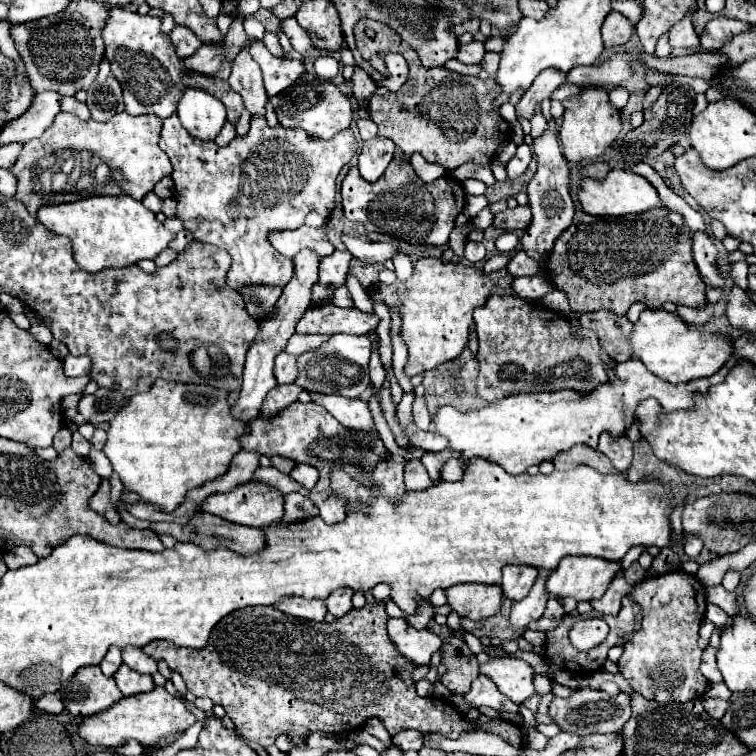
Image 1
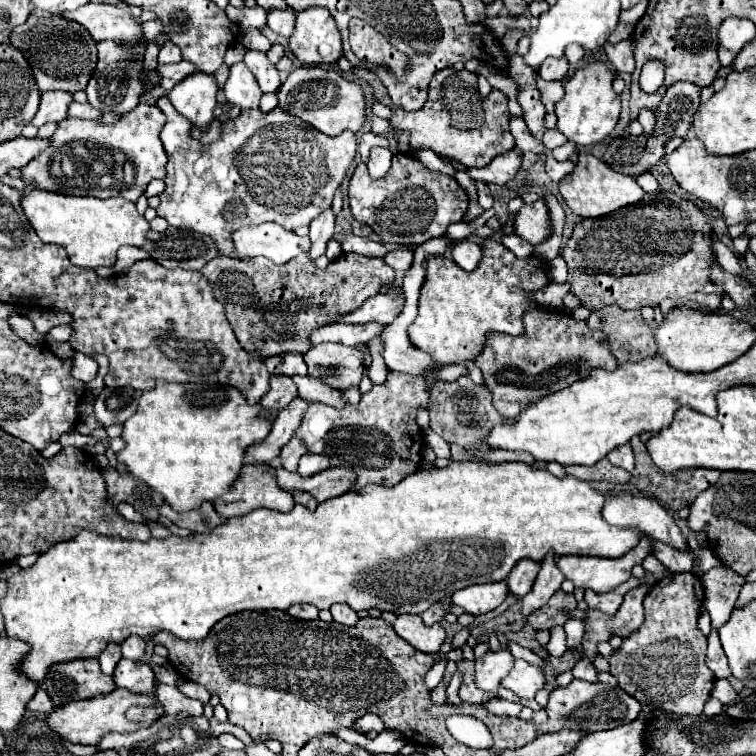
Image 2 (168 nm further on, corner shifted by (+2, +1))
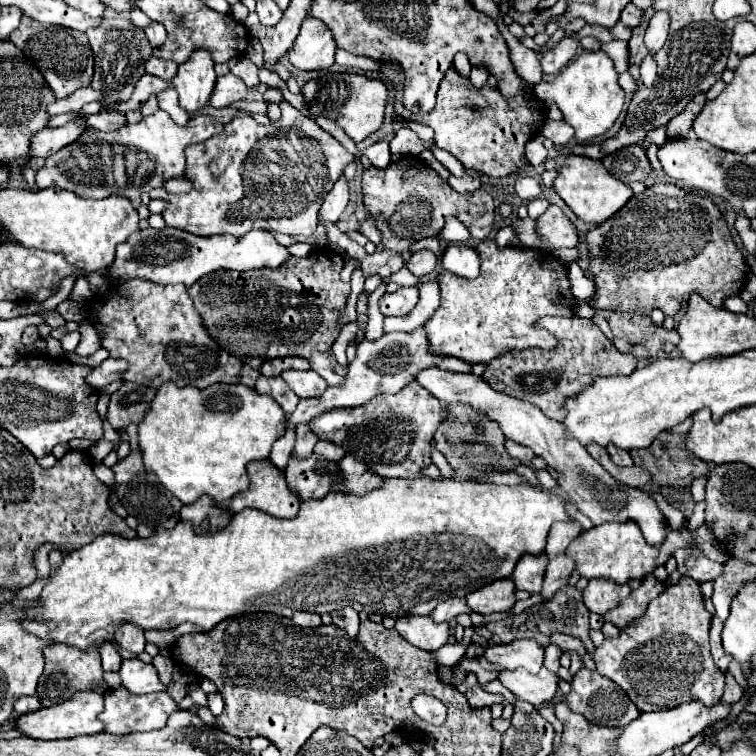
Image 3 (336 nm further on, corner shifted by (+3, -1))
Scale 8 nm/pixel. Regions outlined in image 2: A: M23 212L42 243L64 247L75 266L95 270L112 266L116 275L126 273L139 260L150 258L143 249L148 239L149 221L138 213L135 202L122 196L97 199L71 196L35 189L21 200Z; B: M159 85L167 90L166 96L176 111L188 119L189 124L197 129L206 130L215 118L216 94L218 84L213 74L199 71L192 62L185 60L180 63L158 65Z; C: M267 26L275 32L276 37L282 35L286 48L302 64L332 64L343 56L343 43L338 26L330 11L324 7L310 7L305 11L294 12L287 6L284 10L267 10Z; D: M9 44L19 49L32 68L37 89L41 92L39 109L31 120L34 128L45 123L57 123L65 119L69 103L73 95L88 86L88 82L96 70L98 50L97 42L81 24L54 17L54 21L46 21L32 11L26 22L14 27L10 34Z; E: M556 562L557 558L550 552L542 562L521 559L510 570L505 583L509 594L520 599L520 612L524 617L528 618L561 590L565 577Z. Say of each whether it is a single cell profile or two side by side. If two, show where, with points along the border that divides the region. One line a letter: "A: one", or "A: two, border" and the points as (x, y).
A: two, border (142, 248), (132, 244), (123, 245), (115, 253), (116, 259), (112, 266)
B: two, border (198, 70), (189, 74), (167, 90)
C: two, border (297, 12), (295, 14), (294, 30), (284, 39)
D: two, border (41, 92), (60, 89), (66, 90), (71, 94)
E: two, border (541, 562), (533, 580), (533, 585), (526, 594), (519, 598)

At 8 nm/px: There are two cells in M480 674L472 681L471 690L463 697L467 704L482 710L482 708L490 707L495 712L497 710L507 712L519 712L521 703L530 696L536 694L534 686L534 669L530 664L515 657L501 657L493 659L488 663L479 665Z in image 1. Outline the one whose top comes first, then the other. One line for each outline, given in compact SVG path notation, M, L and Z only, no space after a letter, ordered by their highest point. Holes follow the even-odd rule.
M501 657L479 665L480 672L490 678L501 694L520 705L536 694L534 669L515 657Z
M482 673L472 681L470 692L467 692L463 698L474 709L482 710L482 708L490 707L495 712L497 710L519 712L519 706L509 700L508 696L501 694L496 684Z

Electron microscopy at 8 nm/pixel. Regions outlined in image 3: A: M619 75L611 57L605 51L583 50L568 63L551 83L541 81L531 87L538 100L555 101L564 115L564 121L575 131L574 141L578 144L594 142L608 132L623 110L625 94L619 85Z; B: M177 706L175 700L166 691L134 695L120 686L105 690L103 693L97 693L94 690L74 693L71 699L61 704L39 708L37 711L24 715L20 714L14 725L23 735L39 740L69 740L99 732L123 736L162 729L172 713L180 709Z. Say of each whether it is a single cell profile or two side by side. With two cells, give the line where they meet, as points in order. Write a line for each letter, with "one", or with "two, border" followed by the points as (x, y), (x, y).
A: one
B: two, border (102, 693), (103, 707), (98, 717), (103, 725), (103, 731)

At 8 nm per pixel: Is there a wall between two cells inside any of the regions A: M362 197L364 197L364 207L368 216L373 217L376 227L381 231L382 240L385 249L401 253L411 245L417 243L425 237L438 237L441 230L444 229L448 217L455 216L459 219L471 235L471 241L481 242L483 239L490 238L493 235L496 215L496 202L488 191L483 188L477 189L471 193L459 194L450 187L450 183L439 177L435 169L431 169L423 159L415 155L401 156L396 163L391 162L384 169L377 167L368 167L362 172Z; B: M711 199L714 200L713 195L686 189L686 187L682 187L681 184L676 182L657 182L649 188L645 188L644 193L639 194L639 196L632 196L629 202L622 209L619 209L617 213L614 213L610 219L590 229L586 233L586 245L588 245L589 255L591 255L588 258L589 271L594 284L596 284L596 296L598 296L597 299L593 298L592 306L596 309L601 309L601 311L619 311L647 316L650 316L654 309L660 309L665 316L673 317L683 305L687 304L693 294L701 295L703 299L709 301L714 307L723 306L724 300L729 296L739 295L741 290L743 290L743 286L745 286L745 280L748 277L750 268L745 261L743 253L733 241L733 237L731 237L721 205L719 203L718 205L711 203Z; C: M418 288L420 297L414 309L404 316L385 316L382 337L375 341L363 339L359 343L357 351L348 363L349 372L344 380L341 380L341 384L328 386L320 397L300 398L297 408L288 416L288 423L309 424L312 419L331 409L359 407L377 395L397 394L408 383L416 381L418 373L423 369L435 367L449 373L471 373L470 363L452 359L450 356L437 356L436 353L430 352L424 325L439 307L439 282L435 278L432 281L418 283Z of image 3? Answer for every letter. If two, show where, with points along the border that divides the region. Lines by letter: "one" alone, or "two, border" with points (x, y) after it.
A: one
B: one
C: two, border (423, 326), (421, 325), (408, 331), (384, 332)

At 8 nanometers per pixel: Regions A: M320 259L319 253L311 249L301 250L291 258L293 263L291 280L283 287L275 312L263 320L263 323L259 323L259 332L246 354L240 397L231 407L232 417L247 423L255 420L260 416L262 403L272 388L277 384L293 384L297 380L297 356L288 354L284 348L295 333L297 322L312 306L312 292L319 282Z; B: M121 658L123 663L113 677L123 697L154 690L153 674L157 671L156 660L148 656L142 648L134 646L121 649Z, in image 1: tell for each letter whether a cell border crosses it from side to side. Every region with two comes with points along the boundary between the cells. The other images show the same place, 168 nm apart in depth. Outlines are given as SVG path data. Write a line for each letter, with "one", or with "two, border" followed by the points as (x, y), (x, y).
A: two, border (283, 351), (275, 357), (272, 368), (277, 383)
B: two, border (122, 663), (137, 671), (152, 675)

